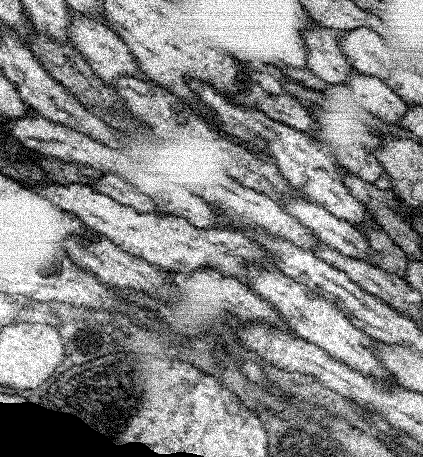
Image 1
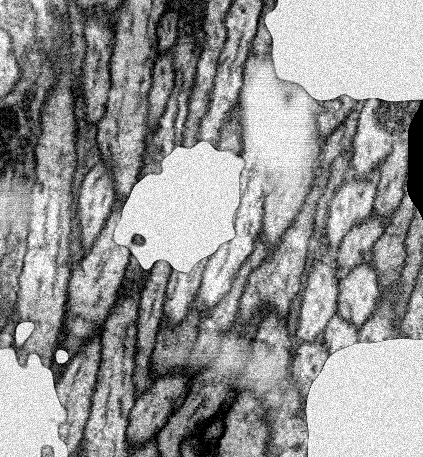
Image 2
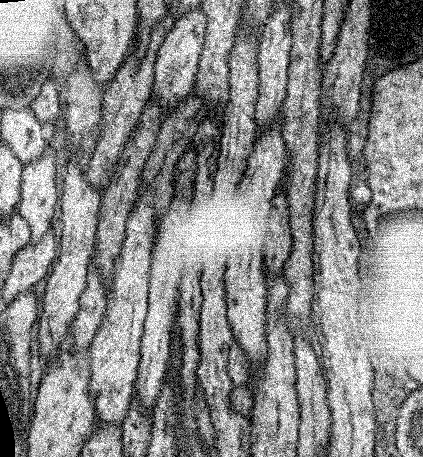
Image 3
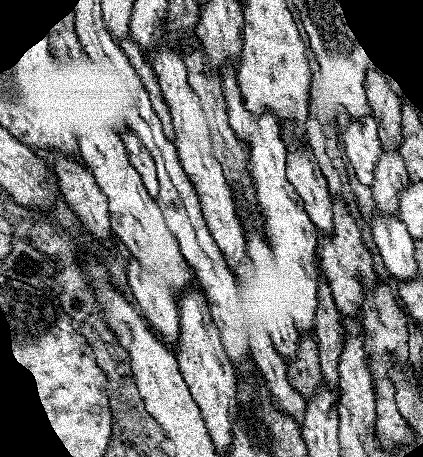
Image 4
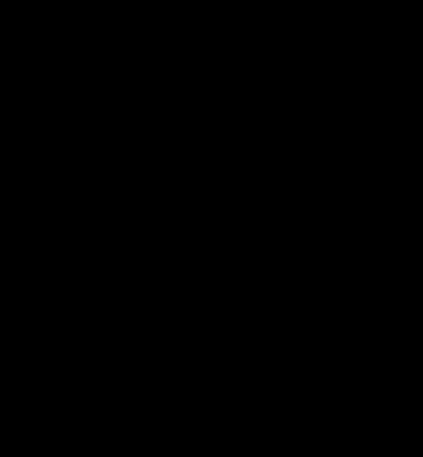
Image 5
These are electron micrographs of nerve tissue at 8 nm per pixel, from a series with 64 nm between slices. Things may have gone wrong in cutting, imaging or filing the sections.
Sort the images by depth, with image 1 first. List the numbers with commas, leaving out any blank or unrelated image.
1, 4, 2, 3

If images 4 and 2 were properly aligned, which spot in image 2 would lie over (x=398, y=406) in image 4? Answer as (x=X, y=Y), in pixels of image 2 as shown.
(x=219, y=449)

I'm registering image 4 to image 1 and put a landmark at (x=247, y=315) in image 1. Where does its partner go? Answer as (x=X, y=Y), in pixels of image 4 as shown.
(x=163, y=350)

